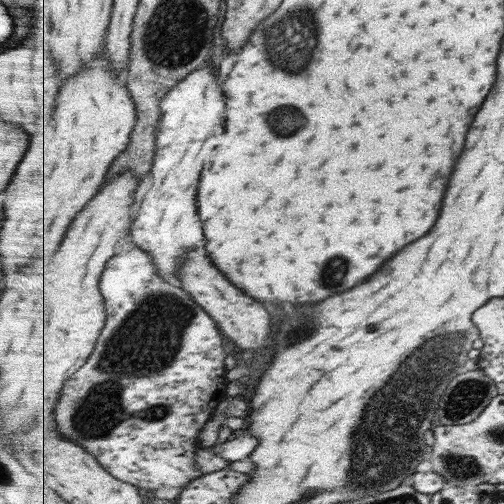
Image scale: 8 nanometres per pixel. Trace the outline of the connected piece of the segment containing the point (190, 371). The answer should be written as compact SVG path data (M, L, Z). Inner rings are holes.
M134 246L132 252L118 253L108 261L104 274L101 277L100 286L101 292L105 296L109 324L106 324L104 327L95 351L93 351L87 363L74 376L71 376L68 382L65 382L65 388L61 390L61 396L59 402L57 402L57 408L55 408L54 418L59 432L65 438L69 438L71 442L81 444L85 450L89 450L101 462L101 466L105 466L113 477L130 482L137 486L137 488L152 490L155 494L165 494L161 498L169 498L170 501L171 498L178 498L181 490L191 480L197 480L197 478L204 476L203 472L201 472L201 448L205 448L205 446L201 446L201 430L203 430L204 425L208 423L207 420L211 418L211 415L215 414L216 408L227 396L227 364L225 364L227 350L223 348L223 336L221 336L221 331L218 328L216 320L213 320L212 316L207 316L207 312L197 302L187 300L189 296L185 294L182 287L165 283L151 255L140 250L137 246Z

